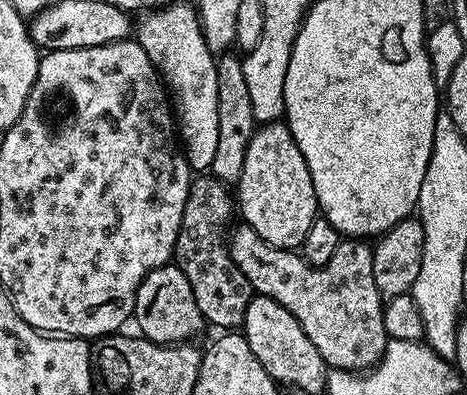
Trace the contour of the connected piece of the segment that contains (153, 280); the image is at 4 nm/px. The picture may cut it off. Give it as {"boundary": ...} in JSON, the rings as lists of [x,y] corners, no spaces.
{"boundary":[[[176,265],[158,267],[148,272],[136,293],[132,319],[135,324],[138,322],[137,330],[145,338],[163,345],[177,345],[193,340],[193,335],[204,327],[200,305],[196,305],[196,297],[192,297],[192,285],[188,285],[188,277],[184,277]]]}

